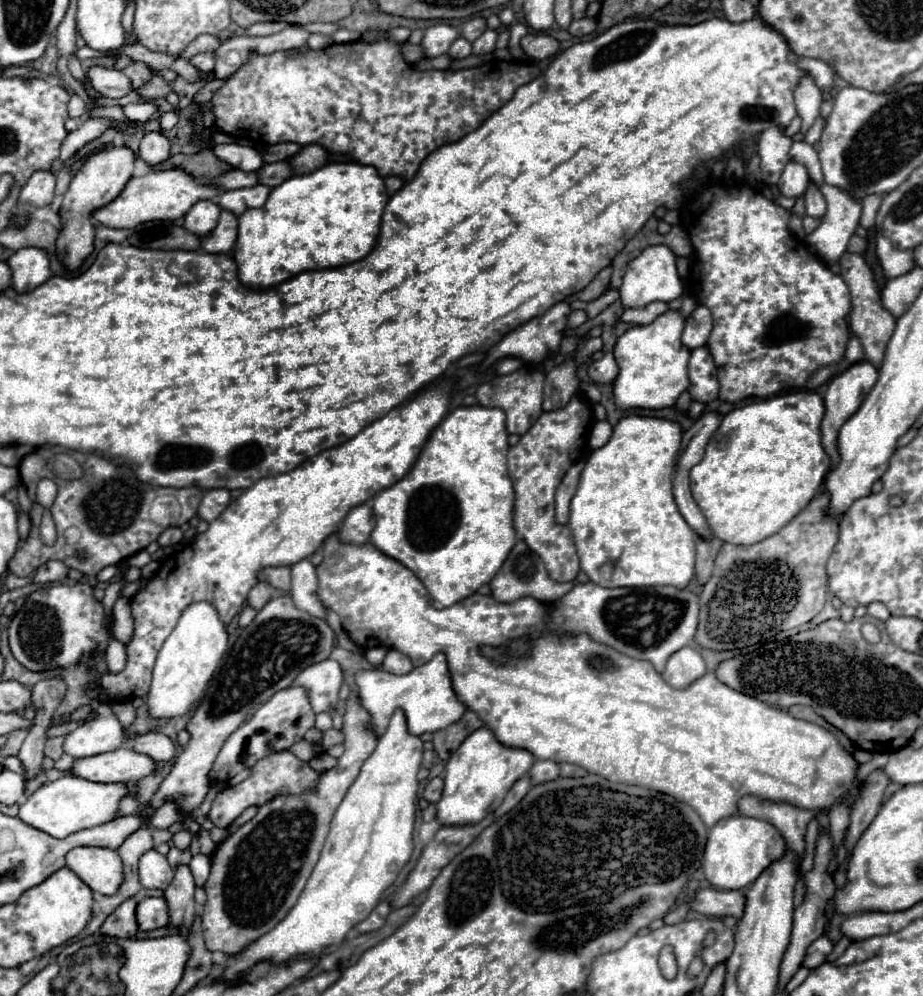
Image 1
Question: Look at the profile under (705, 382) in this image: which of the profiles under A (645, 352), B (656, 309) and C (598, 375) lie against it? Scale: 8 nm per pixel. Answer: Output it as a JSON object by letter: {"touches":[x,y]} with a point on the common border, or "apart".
{"A":{"touches":[687,370]},"B":"apart","C":"apart"}

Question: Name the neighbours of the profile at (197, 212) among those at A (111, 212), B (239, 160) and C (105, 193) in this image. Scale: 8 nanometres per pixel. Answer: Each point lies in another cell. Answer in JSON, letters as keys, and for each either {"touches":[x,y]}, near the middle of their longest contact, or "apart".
{"A":{"touches":[197,202]},"B":"apart","C":"apart"}

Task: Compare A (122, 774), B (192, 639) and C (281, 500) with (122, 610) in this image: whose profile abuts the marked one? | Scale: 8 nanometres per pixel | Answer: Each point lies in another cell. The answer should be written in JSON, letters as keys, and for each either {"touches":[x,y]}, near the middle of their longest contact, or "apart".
{"A":"apart","B":"apart","C":{"touches":[132,622]}}

